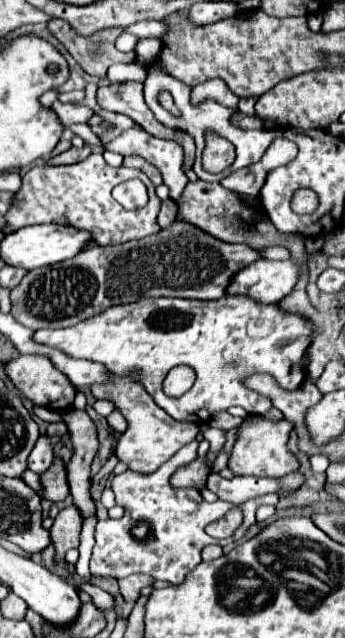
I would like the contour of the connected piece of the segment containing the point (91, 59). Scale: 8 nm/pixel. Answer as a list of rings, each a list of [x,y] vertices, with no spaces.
[[[49,19],[47,23],[51,35],[59,39],[59,43],[65,47],[65,51],[81,65],[83,71],[87,71],[93,77],[107,77],[107,69],[113,63],[133,63],[135,51],[121,53],[115,47],[115,39],[123,33],[123,27],[109,27],[103,31],[97,31],[89,37],[81,37],[71,25],[67,25],[63,19]]]

